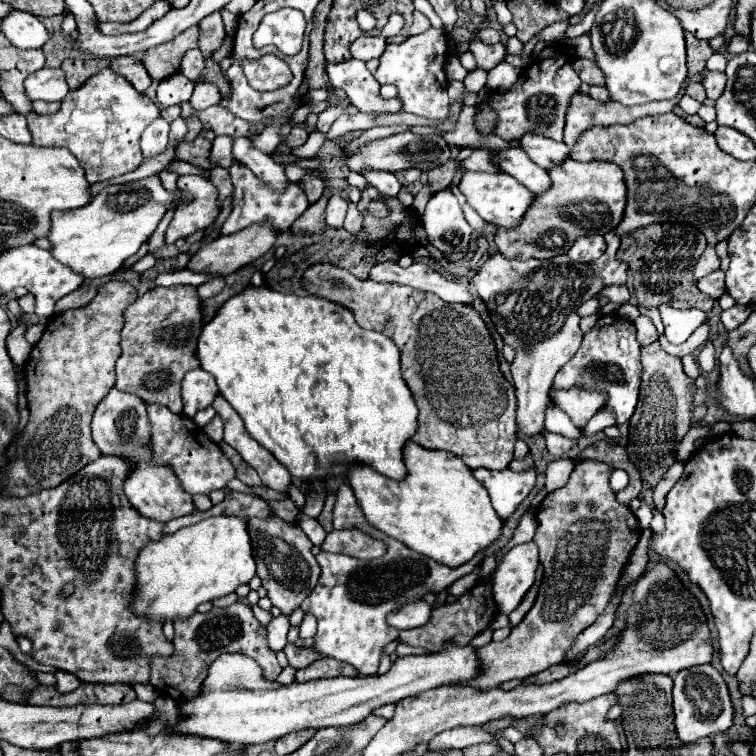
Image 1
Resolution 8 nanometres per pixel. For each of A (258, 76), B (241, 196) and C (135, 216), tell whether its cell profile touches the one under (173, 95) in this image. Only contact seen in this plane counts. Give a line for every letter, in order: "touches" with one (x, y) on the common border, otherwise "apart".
A: apart
B: apart
C: apart

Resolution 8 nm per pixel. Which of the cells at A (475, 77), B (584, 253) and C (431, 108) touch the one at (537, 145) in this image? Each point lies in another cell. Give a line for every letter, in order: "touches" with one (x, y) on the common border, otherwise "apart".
A: apart
B: apart
C: apart

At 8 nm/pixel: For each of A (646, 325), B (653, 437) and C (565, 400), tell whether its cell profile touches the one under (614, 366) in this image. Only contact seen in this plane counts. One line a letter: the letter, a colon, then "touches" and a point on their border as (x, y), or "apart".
A: touches (636, 333)
B: touches (639, 384)
C: touches (585, 389)

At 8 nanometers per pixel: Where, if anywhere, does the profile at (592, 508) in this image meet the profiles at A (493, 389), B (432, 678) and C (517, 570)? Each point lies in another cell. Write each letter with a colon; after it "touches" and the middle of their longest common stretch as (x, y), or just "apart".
A: apart
B: touches (479, 667)
C: touches (538, 550)

